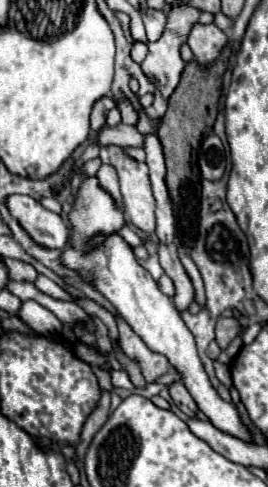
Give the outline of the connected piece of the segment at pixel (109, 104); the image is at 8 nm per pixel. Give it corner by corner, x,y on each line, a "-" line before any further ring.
104,96
104,98
100,98
100,100
94,104
92,116
90,116
90,126
92,126
92,130
98,130
98,128
104,126
106,114
108,114
108,110
114,108
114,106
116,106
116,100
110,98
110,96

